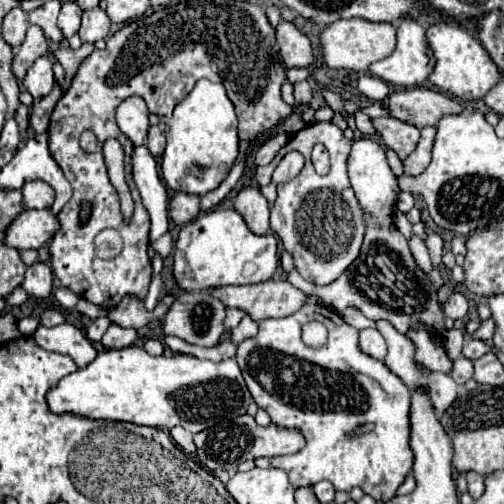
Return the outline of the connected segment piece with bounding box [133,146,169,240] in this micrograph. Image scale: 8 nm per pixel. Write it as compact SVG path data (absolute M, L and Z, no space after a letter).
M137 146L133 151L133 180L139 188L143 206L151 216L151 240L167 232L167 190L159 178L157 160L147 146Z

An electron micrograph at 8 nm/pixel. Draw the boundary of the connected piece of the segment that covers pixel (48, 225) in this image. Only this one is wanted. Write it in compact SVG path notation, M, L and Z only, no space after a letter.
M23 210L7 228L3 242L11 248L41 248L57 232L59 222L51 210Z

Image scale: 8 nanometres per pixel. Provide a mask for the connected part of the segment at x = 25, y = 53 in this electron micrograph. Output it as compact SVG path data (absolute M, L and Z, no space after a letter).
M31 24L27 30L27 38L19 46L17 56L13 60L13 74L17 76L17 80L21 80L25 76L25 72L31 68L31 64L39 56L45 56L47 52L49 52L49 44L47 44L47 38L43 36L43 30L39 26Z

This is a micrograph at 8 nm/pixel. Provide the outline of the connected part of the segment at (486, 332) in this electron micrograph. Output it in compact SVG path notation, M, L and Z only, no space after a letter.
M487 318L487 320L483 320L483 322L481 322L481 326L479 326L479 330L473 334L473 338L489 340L489 338L493 336L493 332L495 332L495 320Z

